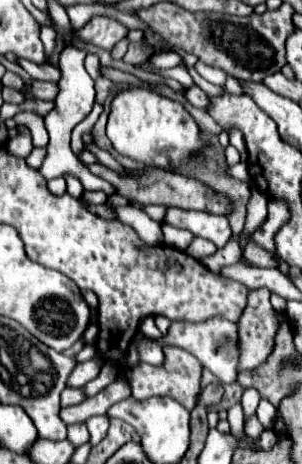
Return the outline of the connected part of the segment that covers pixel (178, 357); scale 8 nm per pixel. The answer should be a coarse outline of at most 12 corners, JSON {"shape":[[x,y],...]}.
{"shape":[[178,347],[128,371],[132,397],[168,395],[194,409],[202,365]]}

